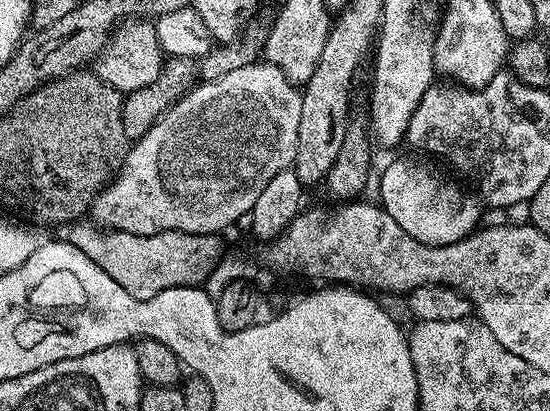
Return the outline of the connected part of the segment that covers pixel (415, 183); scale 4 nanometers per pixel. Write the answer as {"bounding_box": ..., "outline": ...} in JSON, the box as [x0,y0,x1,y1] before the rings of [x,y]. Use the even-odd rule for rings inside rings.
{"bounding_box":[378,159,483,247],"outline":[[[414,159],[392,160],[382,171],[378,195],[382,198],[379,199],[381,206],[385,207],[392,221],[404,229],[404,233],[433,247],[452,245],[474,234],[482,215],[483,204],[473,194],[465,195],[456,184],[441,179],[436,172],[429,171]]]}

